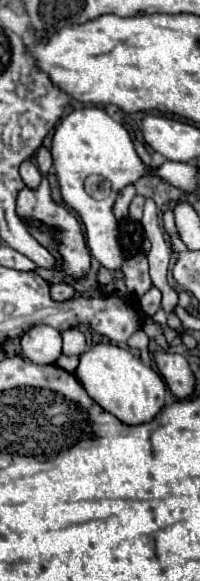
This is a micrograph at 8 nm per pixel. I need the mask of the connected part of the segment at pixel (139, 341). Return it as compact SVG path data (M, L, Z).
M141 324L141 328L137 328L137 332L127 340L127 346L129 346L129 348L137 348L139 352L145 352L145 350L147 350L149 338L147 338L147 334L143 332L143 324Z

